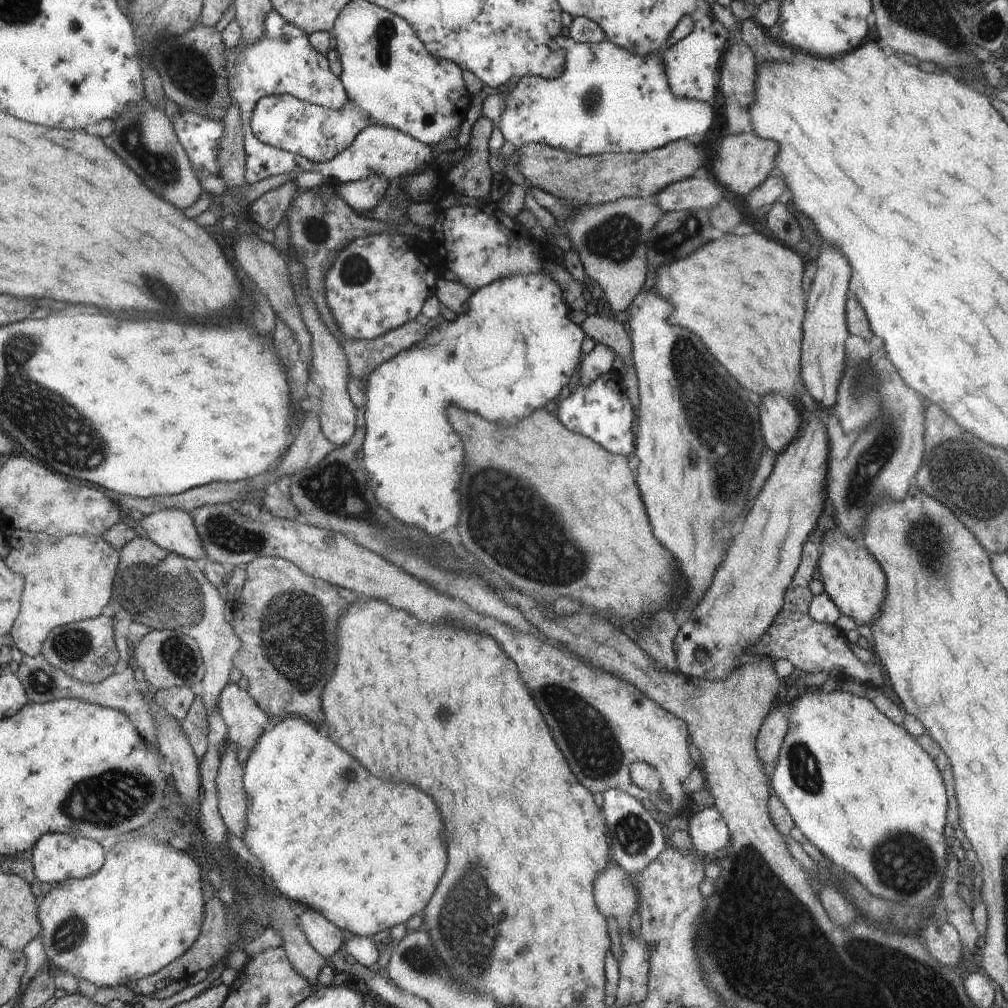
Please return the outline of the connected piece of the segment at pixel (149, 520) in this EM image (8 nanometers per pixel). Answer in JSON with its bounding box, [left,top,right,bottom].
[141,509,207,561]

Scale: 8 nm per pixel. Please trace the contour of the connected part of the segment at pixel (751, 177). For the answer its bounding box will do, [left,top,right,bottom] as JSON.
[710,133,778,196]

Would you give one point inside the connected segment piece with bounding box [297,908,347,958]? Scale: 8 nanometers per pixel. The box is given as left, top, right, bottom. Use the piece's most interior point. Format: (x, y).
(327, 939)

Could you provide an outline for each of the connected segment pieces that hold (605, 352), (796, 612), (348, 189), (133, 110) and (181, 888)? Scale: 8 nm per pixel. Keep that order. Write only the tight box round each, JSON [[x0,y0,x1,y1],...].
[[579,343,615,388],[744,540,884,687],[336,175,389,217],[112,98,204,210],[37,836,205,988]]

